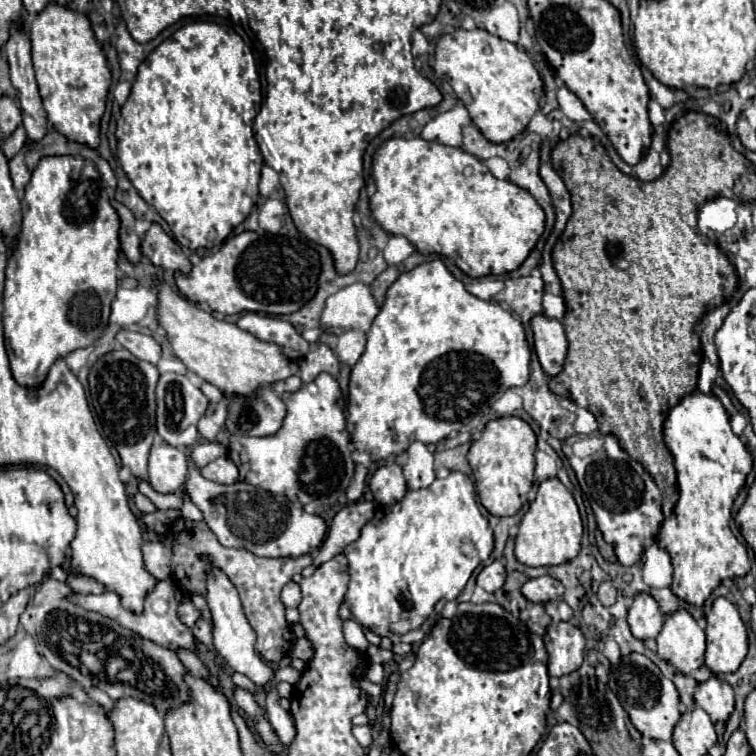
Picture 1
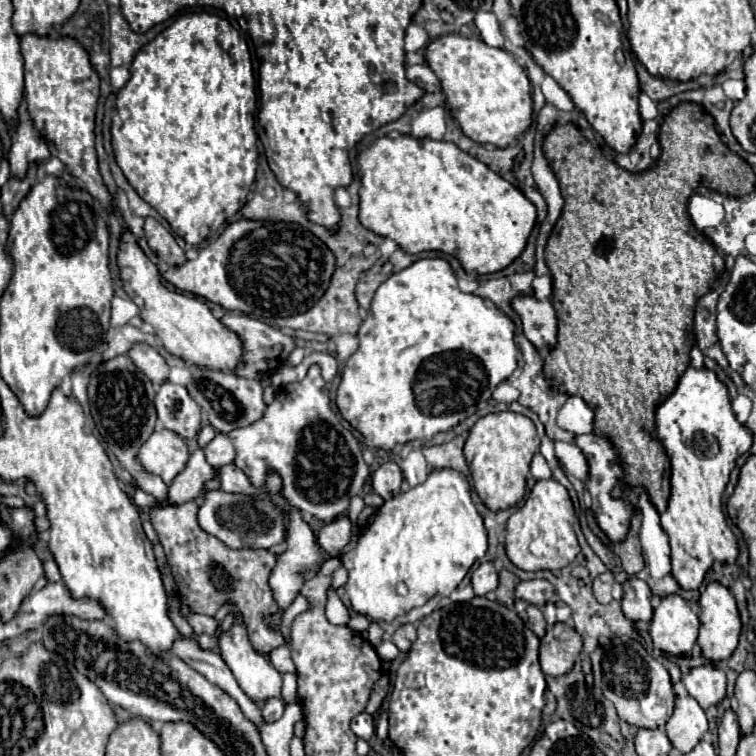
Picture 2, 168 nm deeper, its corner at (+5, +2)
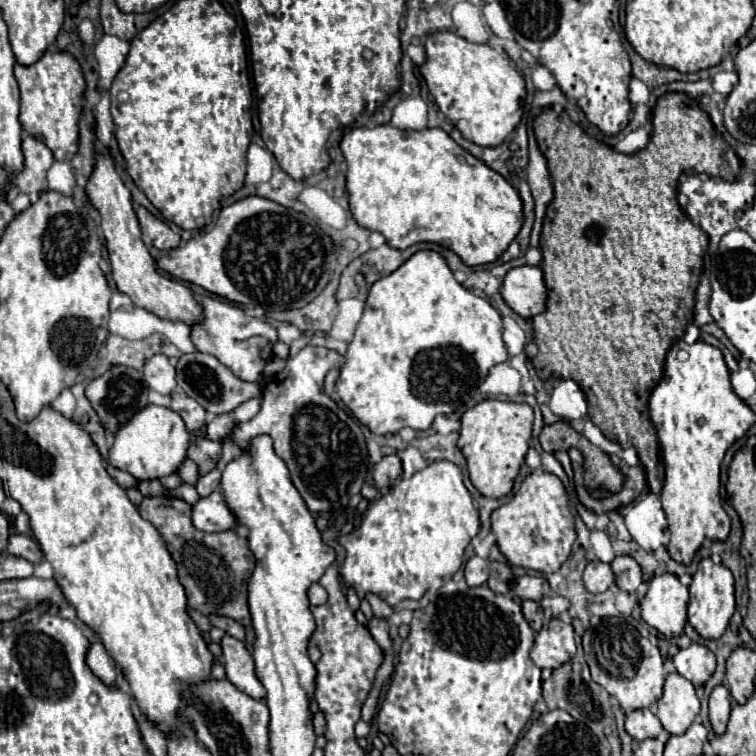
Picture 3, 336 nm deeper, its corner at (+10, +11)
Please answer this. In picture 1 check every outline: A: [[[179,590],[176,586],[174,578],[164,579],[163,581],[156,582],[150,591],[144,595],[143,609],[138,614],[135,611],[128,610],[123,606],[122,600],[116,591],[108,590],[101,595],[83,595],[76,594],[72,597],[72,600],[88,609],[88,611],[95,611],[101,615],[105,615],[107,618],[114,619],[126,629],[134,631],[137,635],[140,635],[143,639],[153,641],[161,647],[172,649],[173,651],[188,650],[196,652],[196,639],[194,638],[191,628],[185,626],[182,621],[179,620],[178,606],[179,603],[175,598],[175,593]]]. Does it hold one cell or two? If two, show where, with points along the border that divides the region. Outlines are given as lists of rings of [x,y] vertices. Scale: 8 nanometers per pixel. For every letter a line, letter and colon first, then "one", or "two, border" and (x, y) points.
A: one

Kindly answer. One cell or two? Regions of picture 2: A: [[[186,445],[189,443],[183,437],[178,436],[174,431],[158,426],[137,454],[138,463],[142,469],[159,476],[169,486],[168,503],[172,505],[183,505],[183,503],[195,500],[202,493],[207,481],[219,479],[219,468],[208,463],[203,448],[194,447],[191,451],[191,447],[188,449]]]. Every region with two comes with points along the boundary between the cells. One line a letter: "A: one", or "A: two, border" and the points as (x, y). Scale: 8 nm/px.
A: two, border (191, 451), (185, 467), (169, 485)

